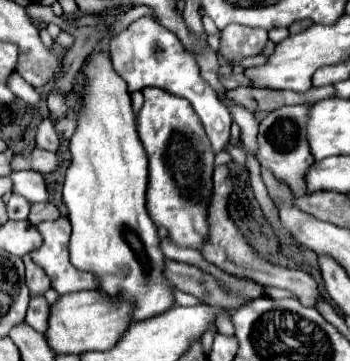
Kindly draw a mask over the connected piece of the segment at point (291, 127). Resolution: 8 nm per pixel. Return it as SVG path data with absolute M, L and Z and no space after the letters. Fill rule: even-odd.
M310 104L308 106L282 106L282 108L266 114L260 120L260 126L258 126L256 158L258 158L260 166L268 168L276 178L284 180L296 196L306 194L302 176L314 164L314 158L312 158L308 142L306 142L306 116L308 116L308 110L310 110Z

